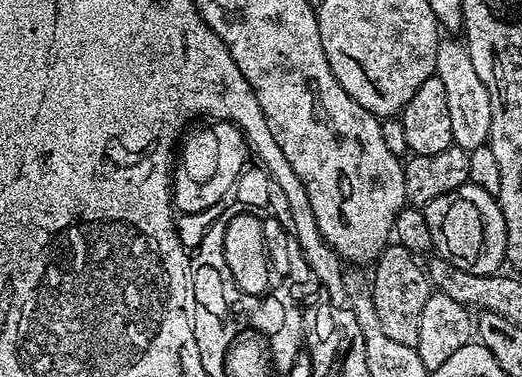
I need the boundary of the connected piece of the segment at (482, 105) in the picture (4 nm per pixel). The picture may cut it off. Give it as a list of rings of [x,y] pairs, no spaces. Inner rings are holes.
[[[457,37],[442,38],[437,56],[436,74],[443,81],[443,90],[447,92],[447,110],[451,112],[451,137],[453,146],[462,147],[464,151],[474,151],[486,146],[491,133],[491,97],[487,93],[487,85],[479,81],[479,73],[475,73],[475,64],[469,56],[469,48]]]

